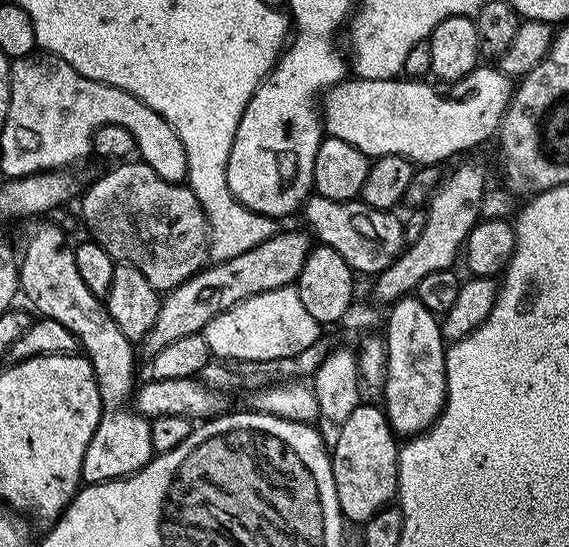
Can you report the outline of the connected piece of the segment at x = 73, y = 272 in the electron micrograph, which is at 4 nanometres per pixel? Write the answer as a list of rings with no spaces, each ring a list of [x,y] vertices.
[[[40,224],[28,236],[28,241],[24,244],[24,252],[19,257],[20,262],[20,292],[28,295],[28,300],[37,308],[41,317],[49,316],[54,318],[54,322],[62,322],[66,330],[70,330],[78,338],[83,355],[88,357],[92,364],[92,369],[98,382],[100,391],[100,421],[94,430],[94,438],[90,438],[90,446],[86,446],[86,458],[82,458],[81,481],[85,485],[105,484],[111,480],[119,480],[126,476],[132,476],[135,472],[141,472],[154,455],[150,438],[150,420],[147,416],[141,416],[135,410],[127,412],[124,407],[129,407],[134,396],[134,389],[137,387],[136,380],[136,352],[133,341],[118,330],[118,322],[110,318],[108,305],[99,296],[95,296],[82,282],[78,274],[78,262],[73,245],[64,241],[64,232],[56,224]]]

